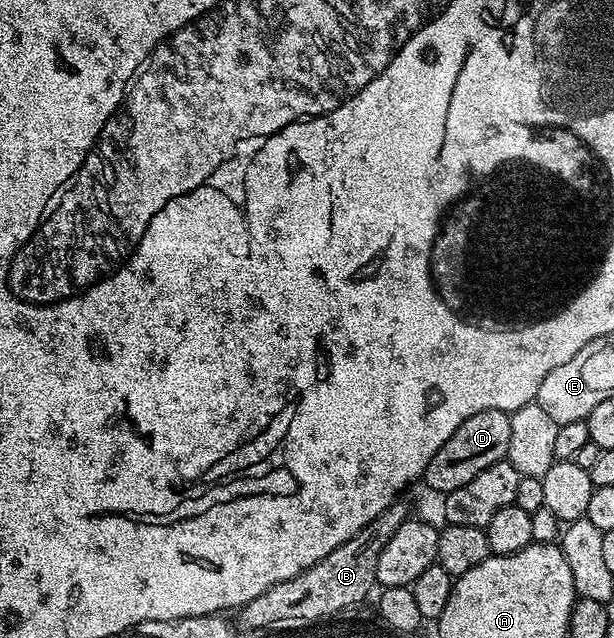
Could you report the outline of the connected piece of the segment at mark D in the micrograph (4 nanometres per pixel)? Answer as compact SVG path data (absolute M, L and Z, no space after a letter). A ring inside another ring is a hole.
M476 411L476 415L468 415L456 431L432 455L424 474L424 485L428 488L435 488L444 494L456 491L456 487L464 487L475 475L480 475L484 467L492 467L492 463L507 460L509 444L511 442L511 414L504 411Z

